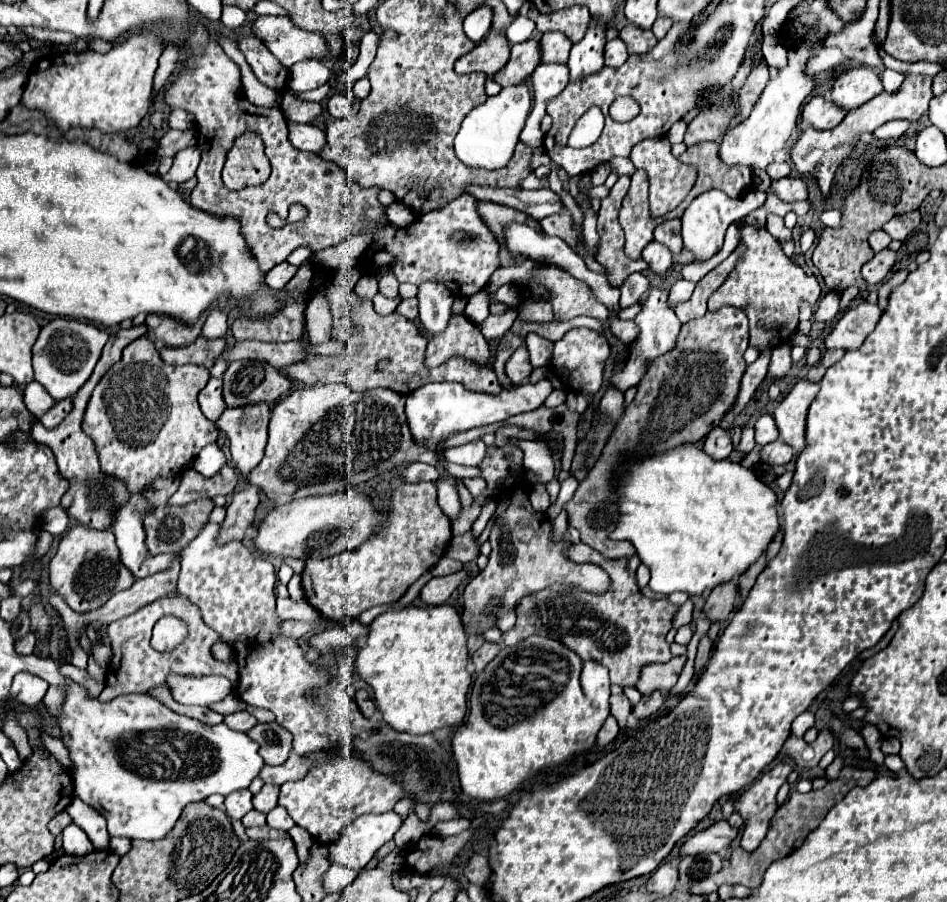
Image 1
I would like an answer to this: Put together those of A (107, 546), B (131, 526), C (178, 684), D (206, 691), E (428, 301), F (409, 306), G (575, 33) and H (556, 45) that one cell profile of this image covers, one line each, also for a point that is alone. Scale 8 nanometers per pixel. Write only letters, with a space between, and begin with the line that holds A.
A
B
C D
E
F
G
H

